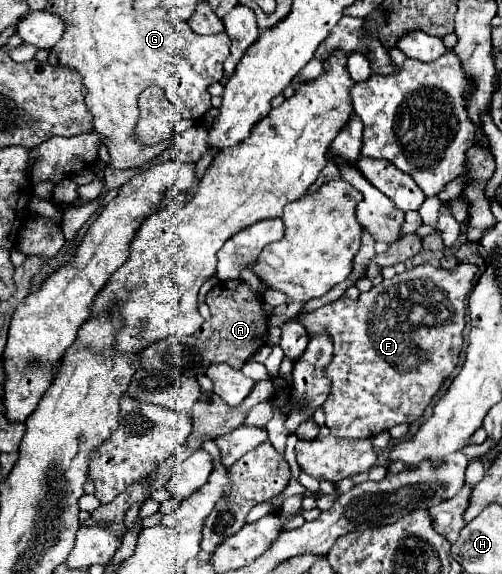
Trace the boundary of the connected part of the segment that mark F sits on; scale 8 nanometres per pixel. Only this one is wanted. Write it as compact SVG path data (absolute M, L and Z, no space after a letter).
M420 264L402 274L394 274L390 280L384 280L378 286L372 286L372 290L362 292L358 300L342 296L336 302L300 318L302 326L306 326L312 334L328 332L334 342L334 358L326 368L332 390L322 406L326 426L330 428L332 436L372 438L396 424L412 424L424 416L428 404L460 362L464 342L462 332L466 324L466 298L472 292L474 276L474 264L458 264L452 270Z

